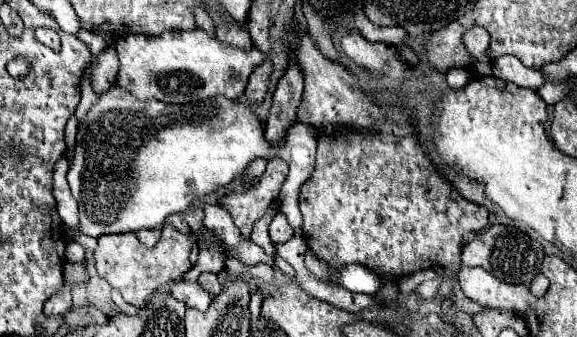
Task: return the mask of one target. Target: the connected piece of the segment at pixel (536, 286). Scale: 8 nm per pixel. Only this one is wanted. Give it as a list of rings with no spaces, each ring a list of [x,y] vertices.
[[[539,274],[539,276],[531,282],[531,294],[533,294],[533,296],[537,296],[537,298],[545,296],[547,288],[549,288],[549,280],[547,280],[543,274]]]

